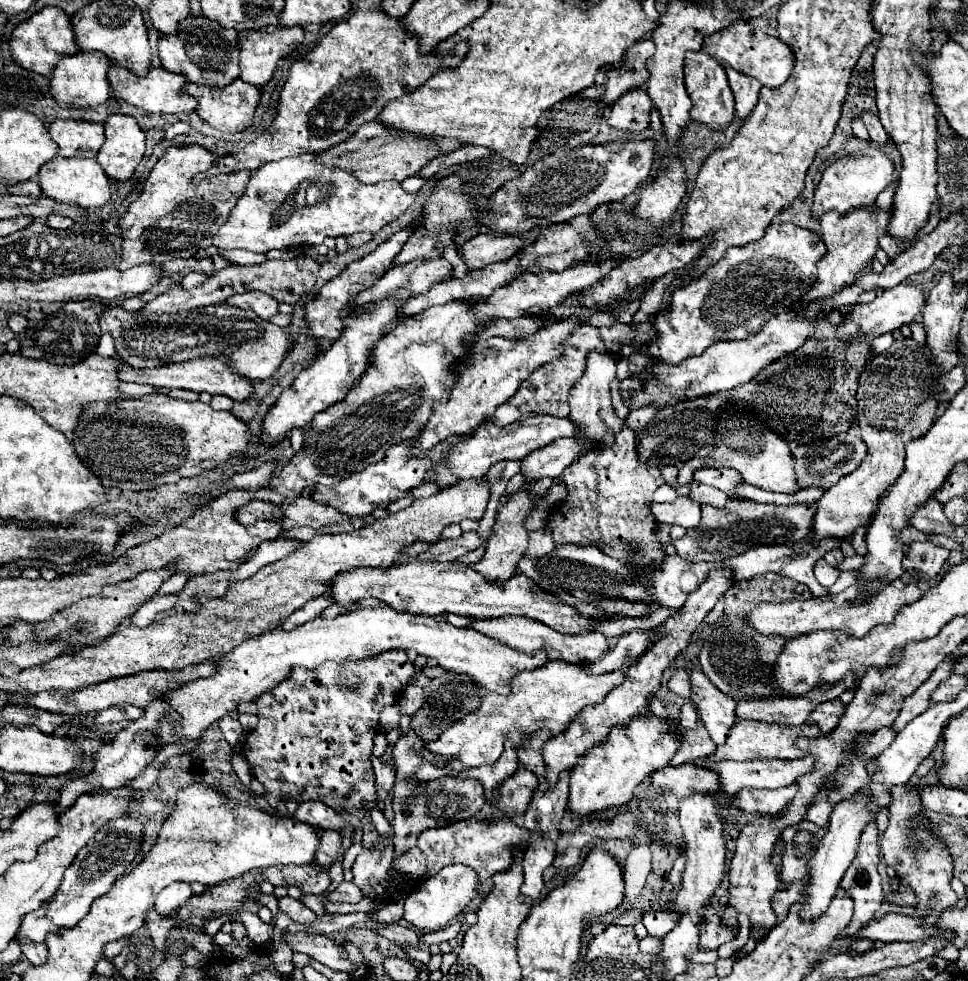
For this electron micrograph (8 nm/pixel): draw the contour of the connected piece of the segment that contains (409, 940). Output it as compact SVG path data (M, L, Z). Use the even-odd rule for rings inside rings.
M378 924L376 934L396 942L398 946L416 946L418 944L418 934L402 924Z

